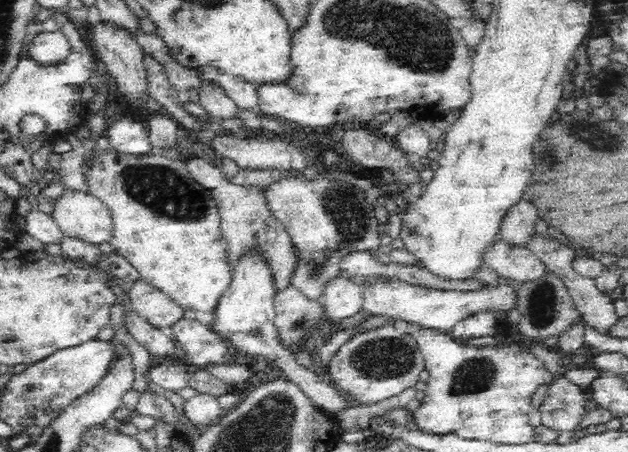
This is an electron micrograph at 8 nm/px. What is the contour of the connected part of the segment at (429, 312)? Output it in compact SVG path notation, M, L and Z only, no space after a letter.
M398 281L393 283L377 283L363 291L365 303L363 312L371 315L385 316L392 322L403 321L414 323L425 329L436 329L442 333L451 334L454 325L474 316L476 313L496 313L508 316L508 313L517 307L518 295L516 289L508 283L497 282L485 284L474 291L440 291L417 287L410 283Z

